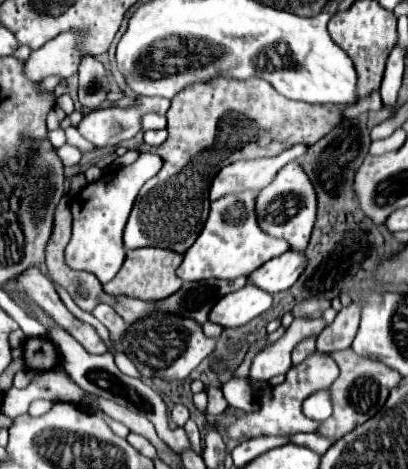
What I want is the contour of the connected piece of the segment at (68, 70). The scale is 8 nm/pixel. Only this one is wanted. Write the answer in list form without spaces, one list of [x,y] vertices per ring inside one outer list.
[[[67,32],[31,52],[29,60],[25,62],[25,76],[31,82],[41,82],[49,76],[59,76],[63,80],[71,78],[77,72],[79,60],[83,58],[83,54],[75,50],[75,38],[77,36],[73,36],[73,32]]]

